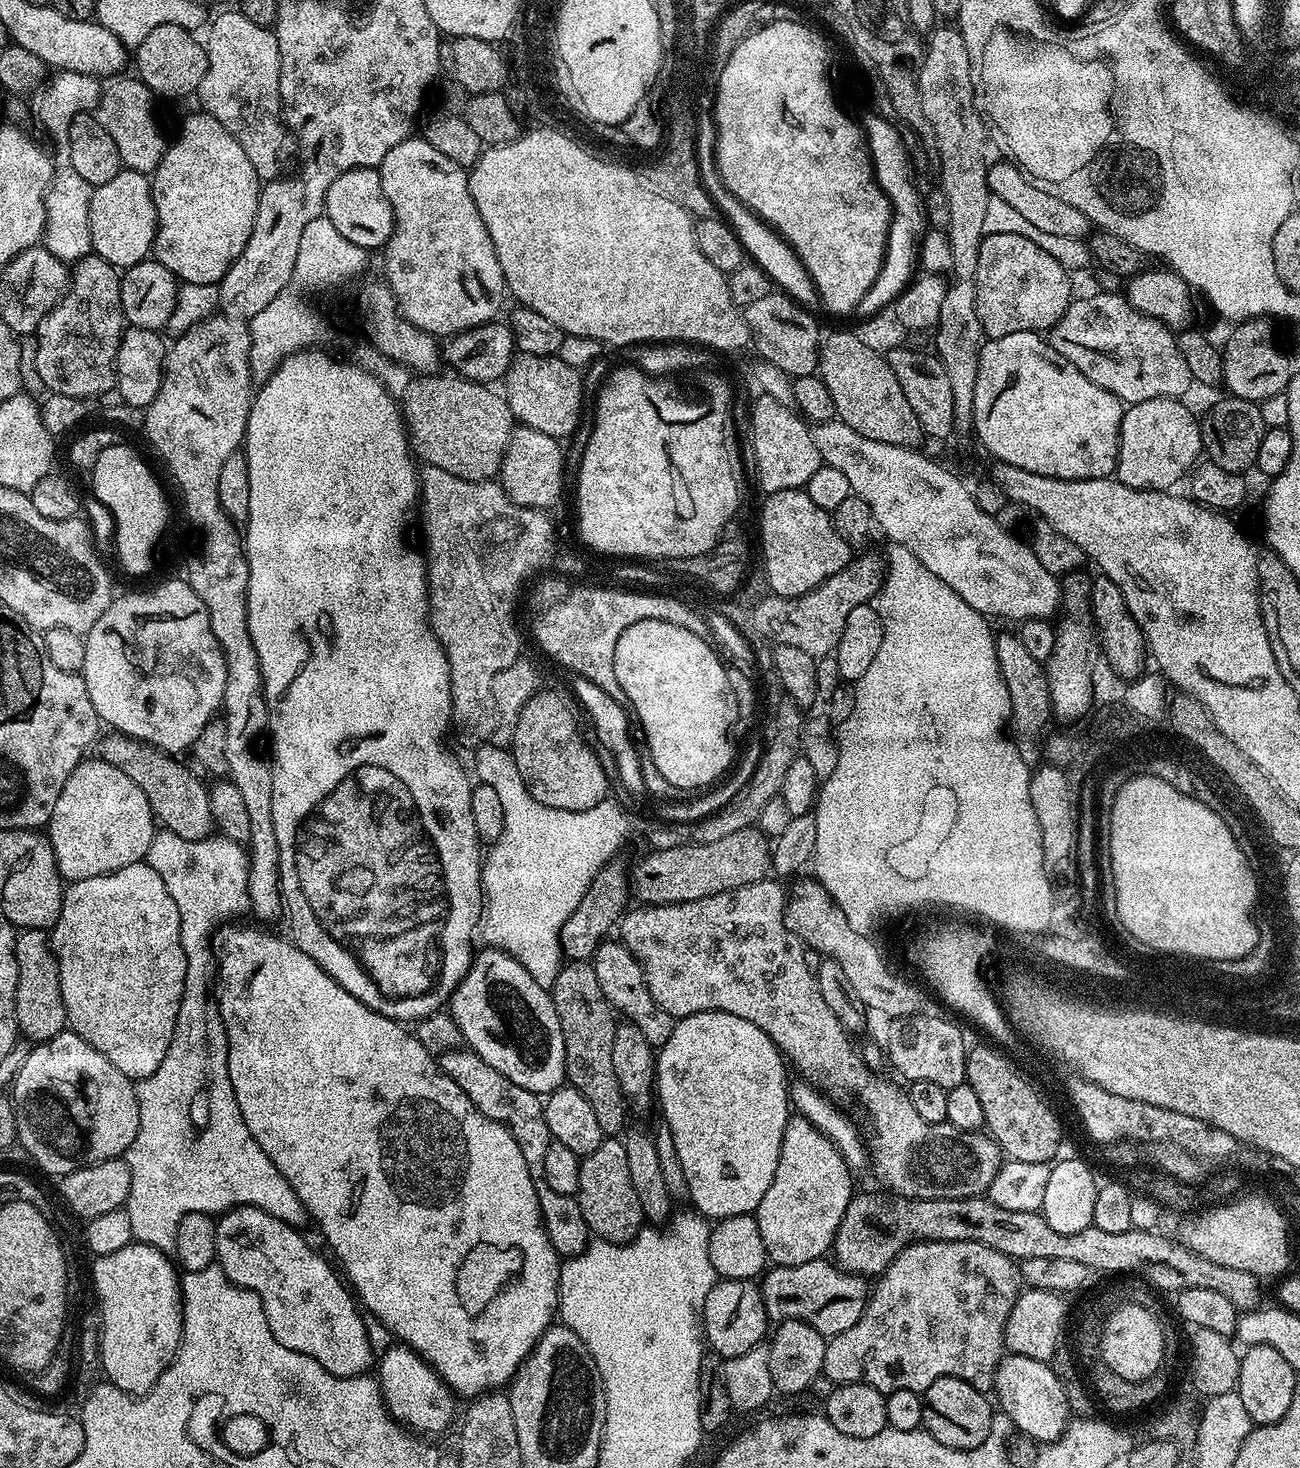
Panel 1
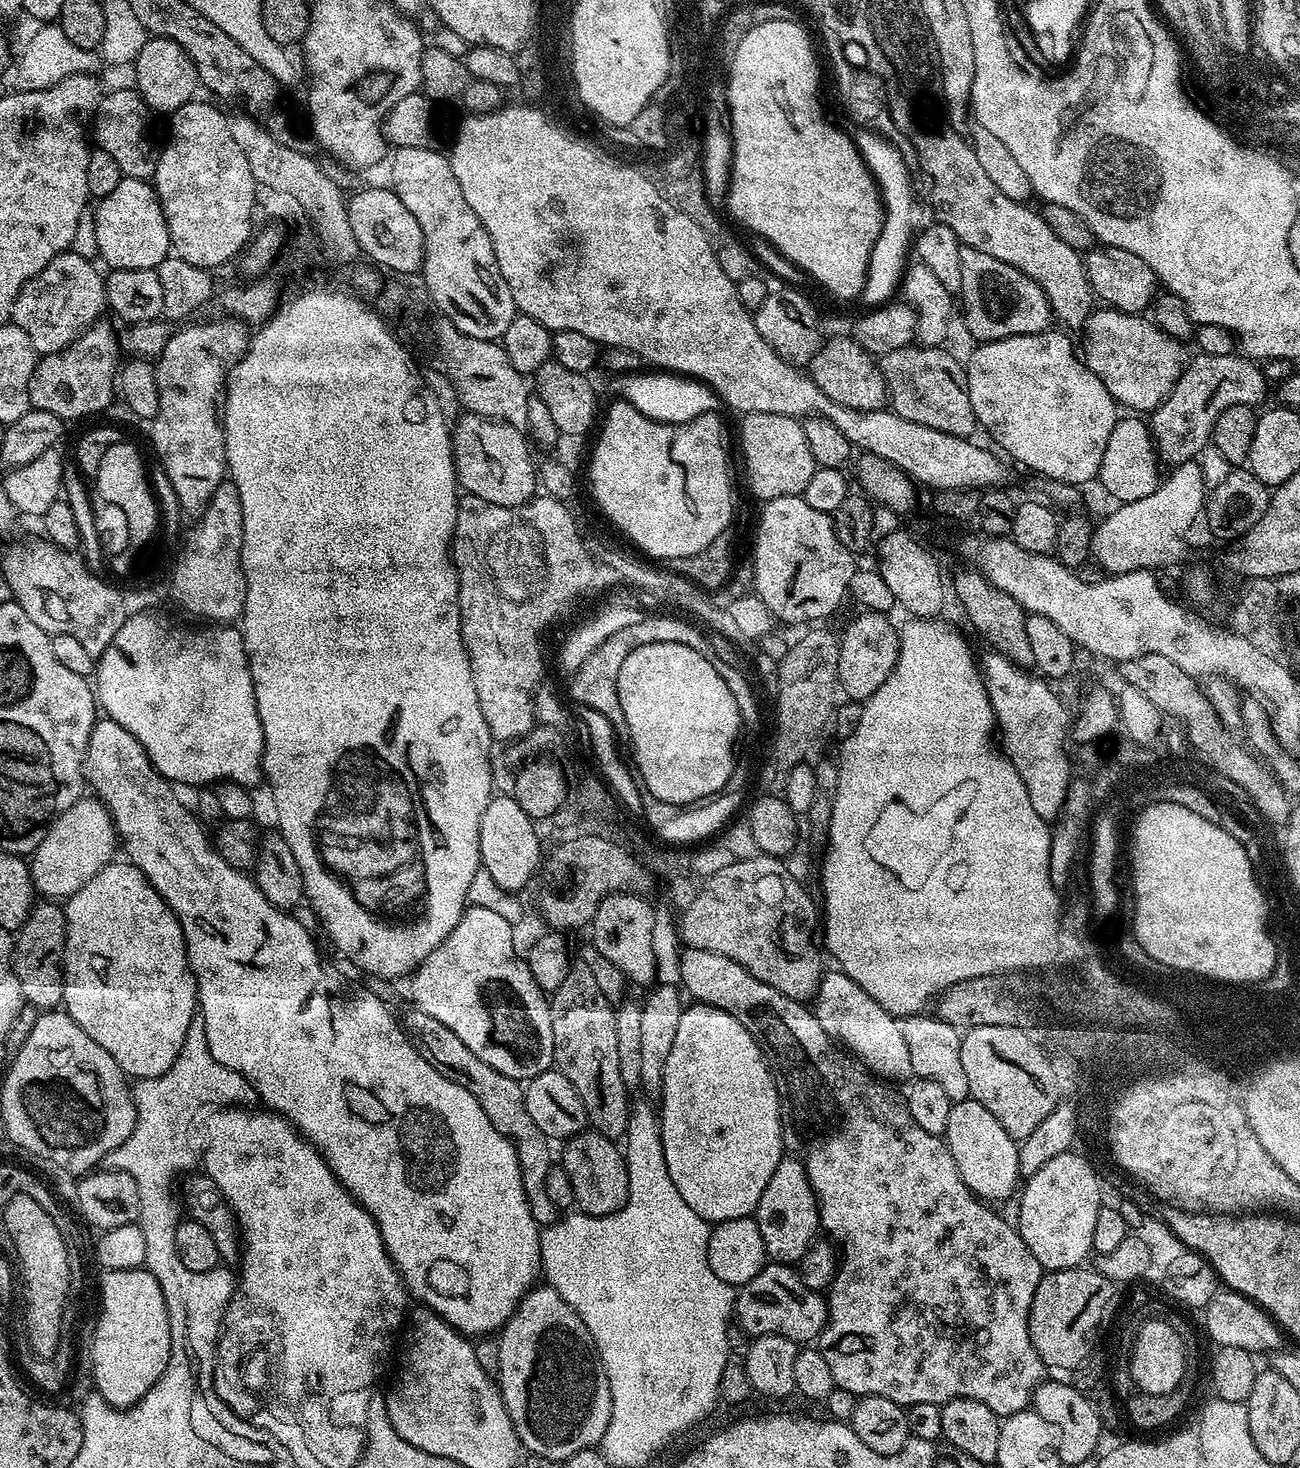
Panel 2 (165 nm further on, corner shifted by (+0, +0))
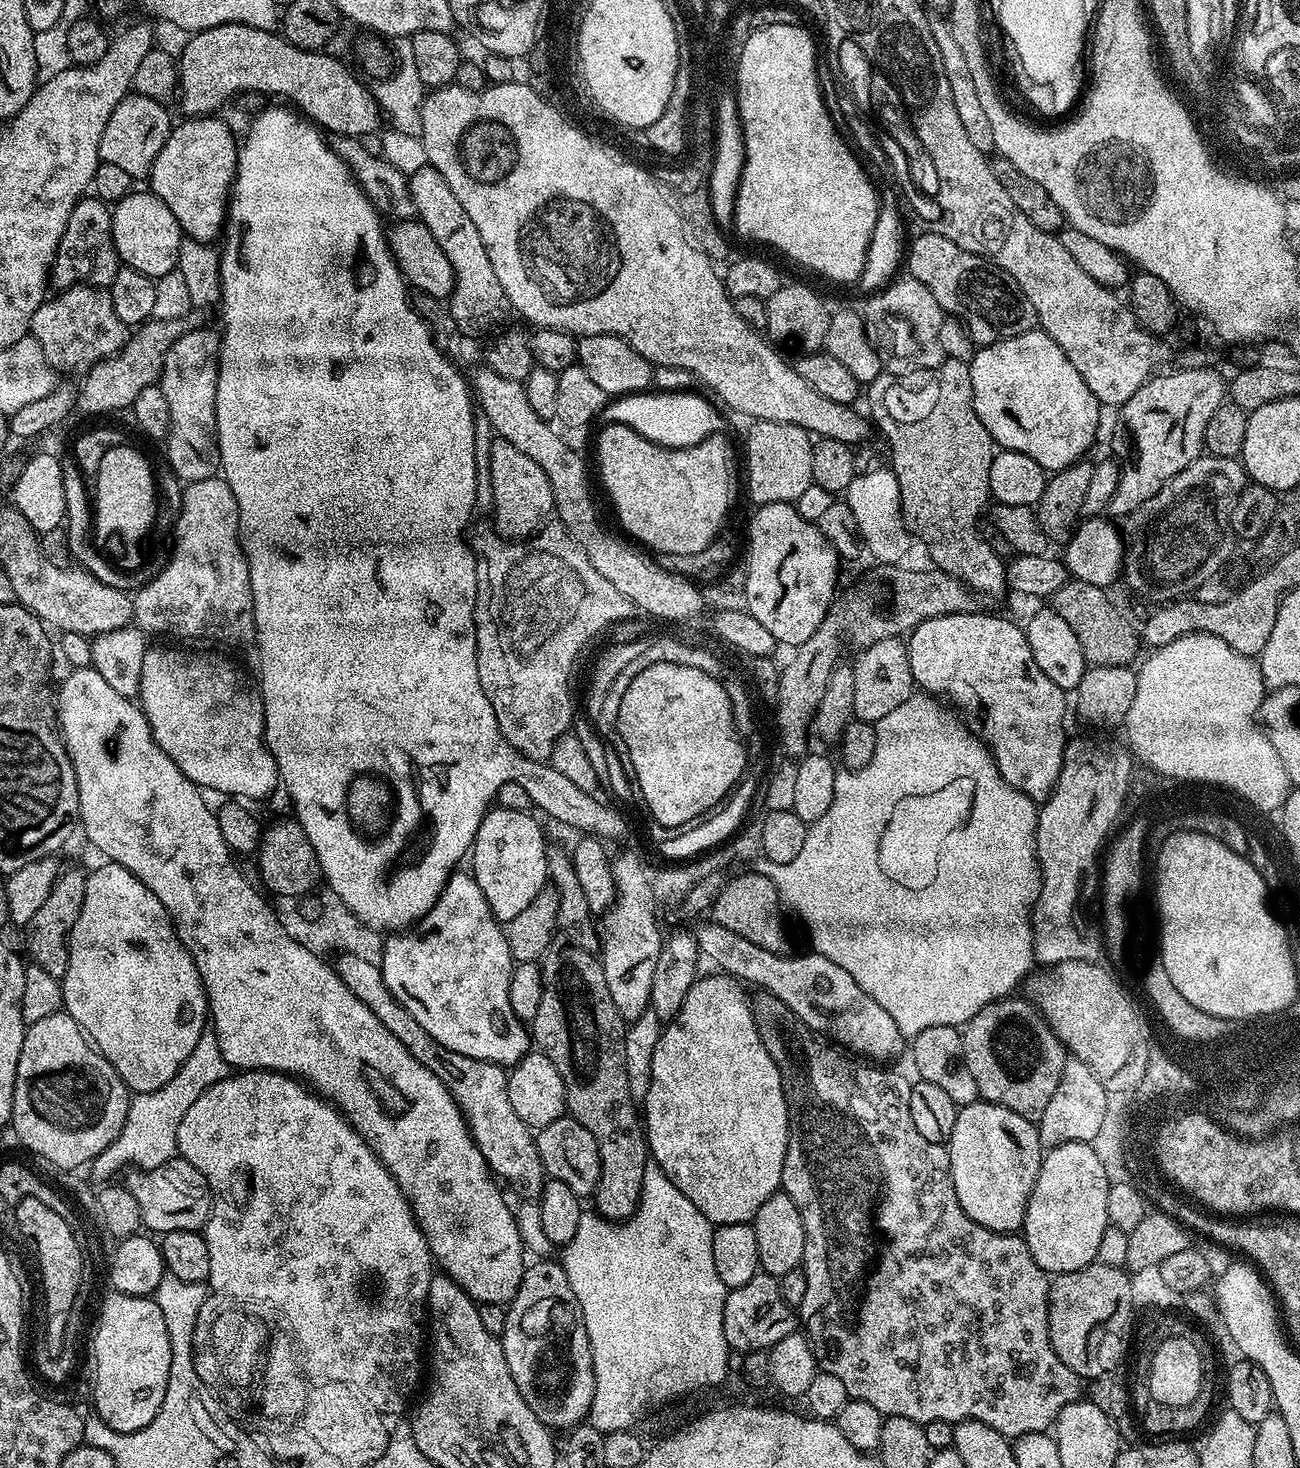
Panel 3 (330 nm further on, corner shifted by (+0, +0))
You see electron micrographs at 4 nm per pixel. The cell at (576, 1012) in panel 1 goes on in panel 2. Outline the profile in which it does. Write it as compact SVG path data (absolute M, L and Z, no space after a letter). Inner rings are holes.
M581 963L569 967L562 986L551 993L550 1003L555 1067L570 1078L570 1086L578 1090L589 1125L607 1140L619 1141L628 1131L630 1090L622 1082L622 1070L618 1070L618 1034L614 1034L616 1008L596 985L594 974Z

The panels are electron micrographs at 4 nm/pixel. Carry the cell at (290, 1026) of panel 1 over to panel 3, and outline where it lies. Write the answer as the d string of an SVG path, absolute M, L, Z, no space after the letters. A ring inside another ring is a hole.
M72 668L69 673L69 676L58 684L58 728L62 733L64 748L68 752L76 775L80 807L79 823L81 825L84 823L84 832L88 835L89 842L104 855L104 858L130 870L130 874L137 876L156 895L158 902L166 906L172 923L176 925L178 938L184 944L184 949L191 954L194 966L200 975L200 981L204 983L204 991L208 997L210 1024L218 1038L218 1046L222 1050L225 1062L236 1070L271 1070L303 1078L325 1100L335 1104L344 1113L353 1130L372 1148L372 1153L383 1162L386 1170L404 1191L404 1196L411 1204L412 1212L415 1213L416 1220L424 1231L424 1237L428 1239L428 1249L432 1252L433 1261L439 1267L440 1264L444 1267L441 1268L443 1275L450 1277L458 1286L462 1286L462 1290L466 1290L466 1294L471 1300L476 1301L477 1305L507 1305L516 1297L516 1291L524 1277L526 1267L524 1239L520 1237L520 1227L516 1224L517 1213L513 1209L512 1212L508 1209L508 1204L500 1193L501 1185L494 1179L493 1169L488 1167L478 1146L473 1142L472 1132L468 1129L464 1115L460 1113L460 1108L454 1102L450 1090L446 1090L438 1074L426 1070L426 1066L422 1066L422 1062L418 1062L418 1058L414 1058L410 1050L406 1050L406 1046L402 1046L402 1042L398 1042L398 1038L394 1038L394 1034L390 1034L390 1030L386 1030L386 1026L382 1026L382 1022L374 1018L374 1010L370 1010L370 1006L366 1006L362 998L350 994L350 986L342 982L335 967L329 961L327 964L323 955L310 953L298 944L292 932L288 933L280 925L275 910L256 893L257 885L255 883L252 885L240 873L239 866L232 861L235 860L234 853L226 846L222 838L222 830L218 830L215 811L211 807L208 809L208 804L204 801L205 793L196 787L193 780L186 778L186 774L182 774L182 770L178 770L174 761L158 746L158 742L152 737L152 728L143 711L129 697L117 694L110 687L110 682L106 682L106 678L102 678L102 674L98 674L95 668Z

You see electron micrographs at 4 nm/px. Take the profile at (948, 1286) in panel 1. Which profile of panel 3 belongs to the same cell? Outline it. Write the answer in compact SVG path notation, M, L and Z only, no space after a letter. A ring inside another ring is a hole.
M760 990L751 997L752 1013L758 1026L766 1050L778 1067L784 1079L784 1095L788 1098L790 1109L790 1135L788 1137L788 1153L784 1159L784 1169L780 1183L783 1191L794 1198L798 1210L802 1214L802 1226L806 1230L806 1246L802 1271L806 1278L806 1290L800 1303L808 1317L803 1317L802 1324L806 1329L808 1343L816 1355L817 1365L823 1371L834 1374L845 1384L849 1397L862 1402L870 1402L874 1410L878 1410L885 1418L897 1416L910 1418L910 1422L925 1425L930 1422L945 1420L957 1425L961 1420L977 1420L986 1422L998 1434L1009 1438L1019 1438L1035 1432L1047 1433L1055 1425L1058 1414L1066 1406L1081 1399L1080 1384L1082 1378L1066 1362L1058 1358L1054 1346L1050 1342L1048 1329L1048 1286L1049 1273L1044 1271L1038 1262L1034 1262L1034 1254L1030 1254L1028 1244L1023 1235L1010 1232L991 1232L986 1226L974 1222L966 1210L962 1210L962 1202L958 1202L958 1194L954 1190L954 1178L950 1174L950 1158L945 1145L935 1144L918 1134L914 1122L910 1118L910 1090L913 1081L907 1080L900 1072L887 1072L887 1067L873 1066L847 1051L841 1050L835 1043L829 1042L821 1033L813 1032L806 1026L774 994ZM800 1152L804 1152L804 1168L812 1175L813 1192L800 1193ZM832 1180L844 1180L840 1188L846 1195L865 1196L865 1200L857 1202L853 1208L840 1208L832 1212ZM844 1244L853 1248L852 1264L832 1264L832 1247Z

